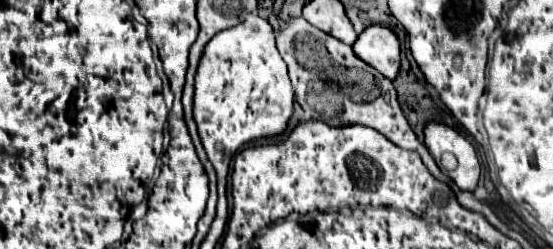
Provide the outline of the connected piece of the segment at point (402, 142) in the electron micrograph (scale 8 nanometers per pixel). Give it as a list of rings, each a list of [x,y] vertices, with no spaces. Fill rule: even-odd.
[[[304,18],[290,20],[276,36],[276,46],[280,50],[282,60],[288,64],[288,74],[292,80],[292,86],[296,90],[296,98],[300,106],[304,108],[304,116],[324,120],[332,126],[350,126],[350,124],[362,124],[378,130],[384,134],[390,142],[394,142],[400,148],[414,150],[420,154],[426,168],[442,182],[452,182],[446,178],[440,168],[436,166],[434,158],[426,150],[426,146],[416,138],[412,132],[408,120],[402,114],[402,108],[398,104],[398,94],[394,84],[382,76],[376,68],[360,60],[350,46],[344,42],[330,38],[322,30],[310,26]],[[314,36],[322,38],[326,56],[314,56]]]

